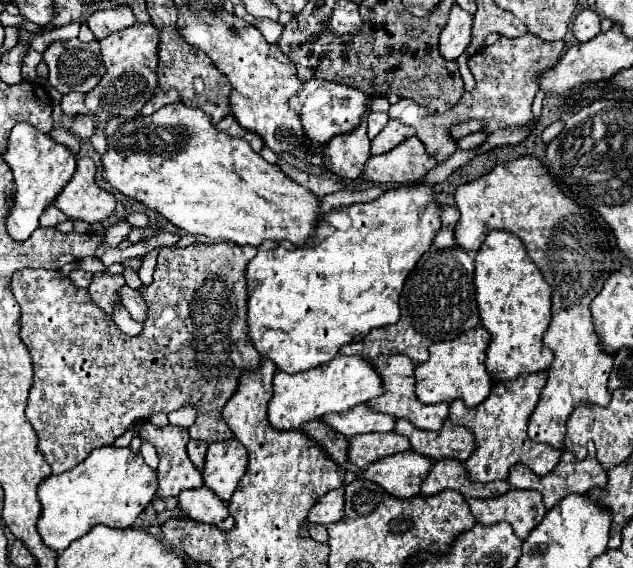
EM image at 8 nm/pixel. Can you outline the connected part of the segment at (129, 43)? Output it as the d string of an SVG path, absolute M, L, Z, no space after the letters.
M134 23L128 29L116 31L100 41L106 75L100 85L86 95L86 107L92 113L138 113L152 97L158 65L158 29L152 23Z

